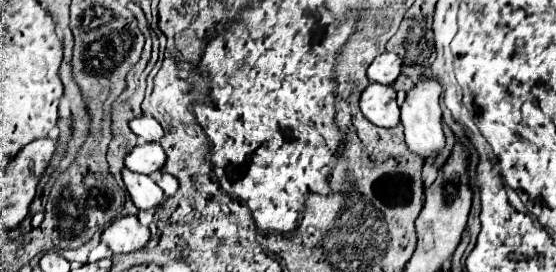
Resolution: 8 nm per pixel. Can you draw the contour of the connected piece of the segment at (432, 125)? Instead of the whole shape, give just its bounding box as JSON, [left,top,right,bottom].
[400,77,446,159]

